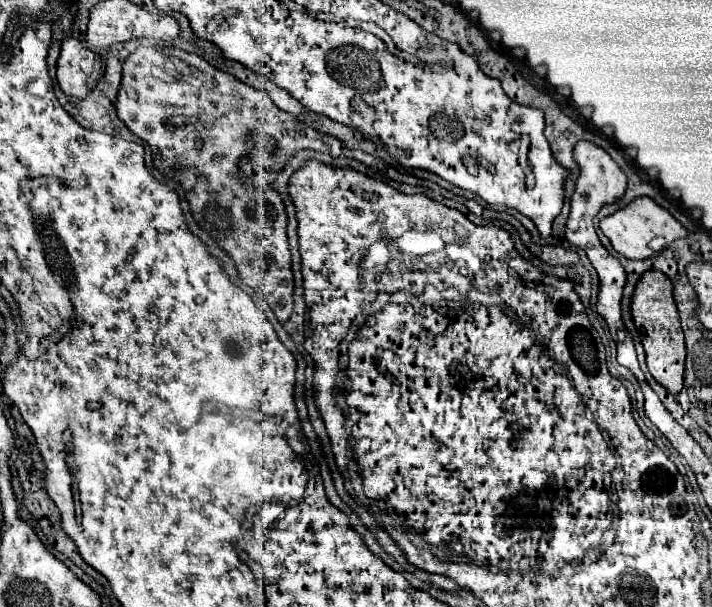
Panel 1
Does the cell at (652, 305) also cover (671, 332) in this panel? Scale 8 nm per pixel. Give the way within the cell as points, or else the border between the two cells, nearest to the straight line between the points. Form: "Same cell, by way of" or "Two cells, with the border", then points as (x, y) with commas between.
Same cell, by way of (663, 318)

